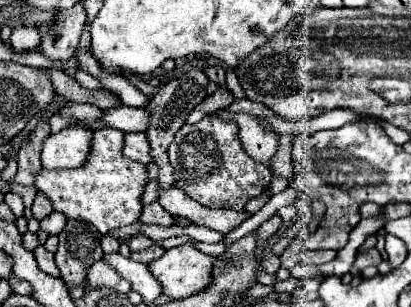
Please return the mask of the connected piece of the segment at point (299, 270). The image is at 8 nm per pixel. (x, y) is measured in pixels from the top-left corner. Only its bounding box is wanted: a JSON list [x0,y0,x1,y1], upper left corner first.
[292,264,324,280]

